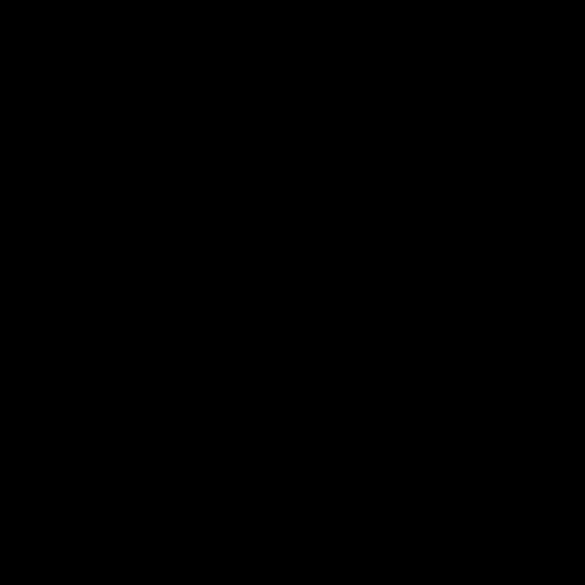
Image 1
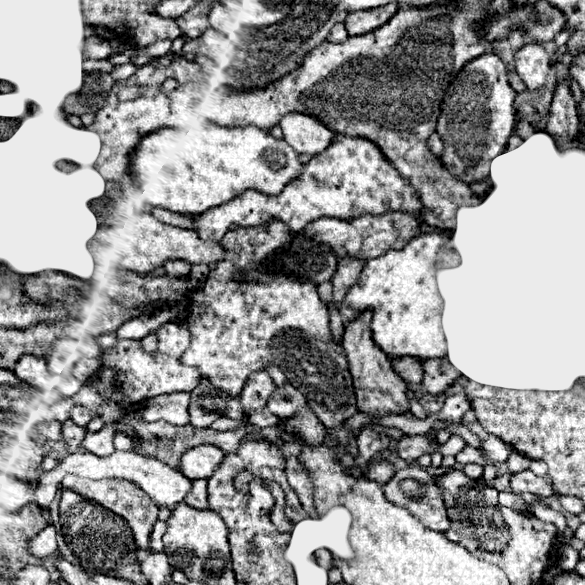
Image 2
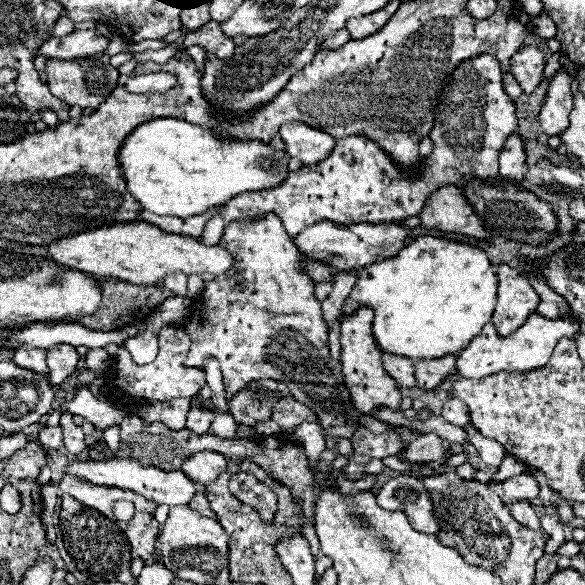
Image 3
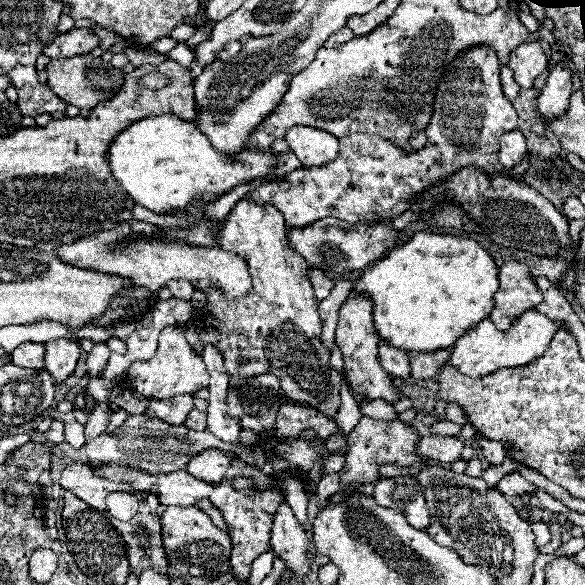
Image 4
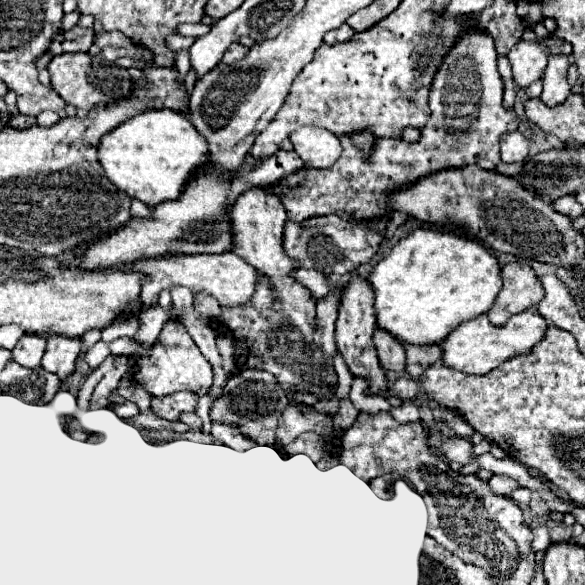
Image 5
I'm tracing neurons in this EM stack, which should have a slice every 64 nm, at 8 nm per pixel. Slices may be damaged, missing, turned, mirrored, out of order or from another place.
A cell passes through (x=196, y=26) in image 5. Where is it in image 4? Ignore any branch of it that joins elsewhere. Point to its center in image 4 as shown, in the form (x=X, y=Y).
(x=182, y=33)

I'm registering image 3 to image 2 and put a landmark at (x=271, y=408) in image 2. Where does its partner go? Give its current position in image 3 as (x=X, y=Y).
(x=268, y=414)

